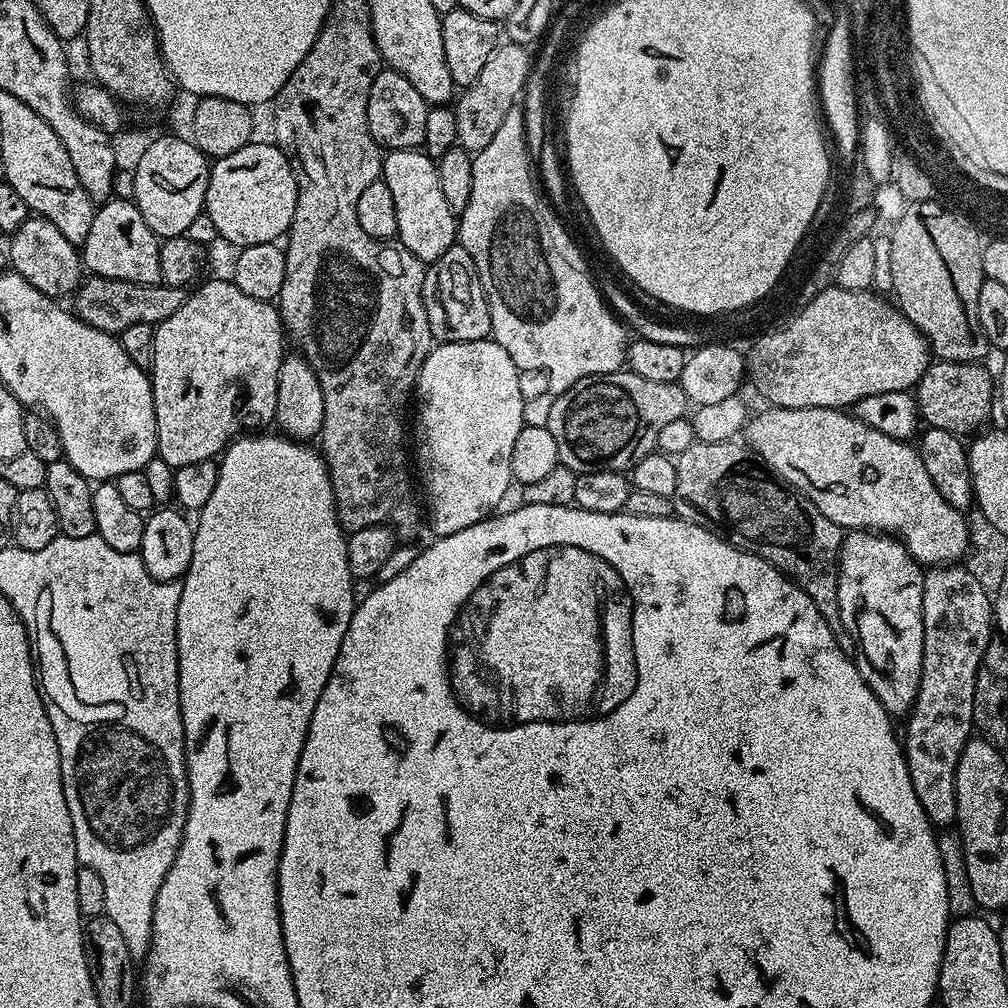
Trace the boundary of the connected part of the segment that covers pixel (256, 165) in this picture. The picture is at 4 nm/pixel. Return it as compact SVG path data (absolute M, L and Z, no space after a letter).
M251 142L229 156L217 159L211 165L204 211L214 221L217 237L221 241L229 240L230 243L236 244L237 249L249 248L255 244L271 244L279 241L291 228L299 193L294 165L286 153L272 142L268 144Z

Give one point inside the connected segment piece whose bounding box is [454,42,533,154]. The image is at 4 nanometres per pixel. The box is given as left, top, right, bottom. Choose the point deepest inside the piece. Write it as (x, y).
(483, 106)

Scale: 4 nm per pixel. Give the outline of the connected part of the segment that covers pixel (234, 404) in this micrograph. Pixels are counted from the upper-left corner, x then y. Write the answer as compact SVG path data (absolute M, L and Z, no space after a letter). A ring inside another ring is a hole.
M228 278L208 280L201 288L195 288L193 287L185 295L182 306L178 306L178 310L174 310L174 314L170 314L170 318L155 325L154 362L150 369L150 379L152 381L152 397L154 398L154 418L156 419L156 451L159 459L164 460L174 470L182 466L191 466L193 462L219 457L233 440L245 434L255 433L257 430L267 429L264 427L275 421L278 374L280 373L280 363L284 361L286 355L284 323L280 321L280 309L275 303L250 298L250 294L242 294L242 290L238 290L238 286Z

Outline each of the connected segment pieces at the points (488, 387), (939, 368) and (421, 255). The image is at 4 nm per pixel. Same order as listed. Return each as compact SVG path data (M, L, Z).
M489 338L486 340L475 340L474 342L450 342L449 344L437 343L433 347L432 352L426 358L426 362L422 362L420 373L416 379L416 386L414 389L414 408L416 404L416 456L414 452L414 468L420 471L420 480L418 476L418 484L424 487L424 496L428 499L428 524L432 527L432 536L439 538L442 536L449 536L450 534L458 534L458 530L466 530L466 526L474 526L478 522L487 520L489 516L493 515L501 507L500 503L504 500L504 495L508 492L508 487L513 487L514 481L512 479L512 467L510 466L510 457L514 455L514 441L518 438L518 434L526 427L524 419L522 418L522 410L524 409L524 402L526 399L526 392L520 389L520 376L522 377L521 369L516 367L516 363L510 358L510 354L506 354L506 350L495 340Z
M949 360L929 363L914 389L919 419L927 427L950 430L950 434L961 438L979 433L989 423L988 415L994 412L994 376L984 366L980 362L963 364Z
M407 148L389 151L382 160L382 178L390 186L394 198L394 214L398 214L396 236L421 262L442 258L458 240L457 213L446 206L442 185L438 182L436 160L423 150Z

